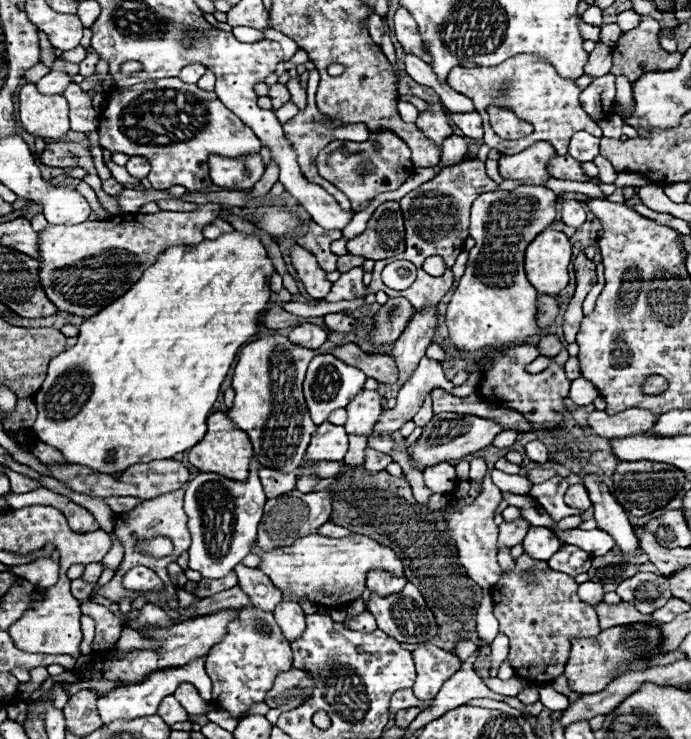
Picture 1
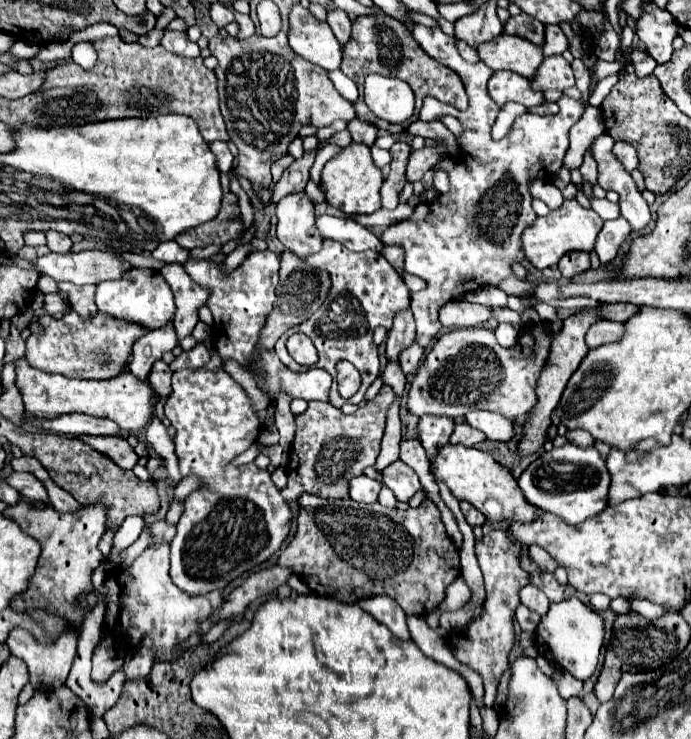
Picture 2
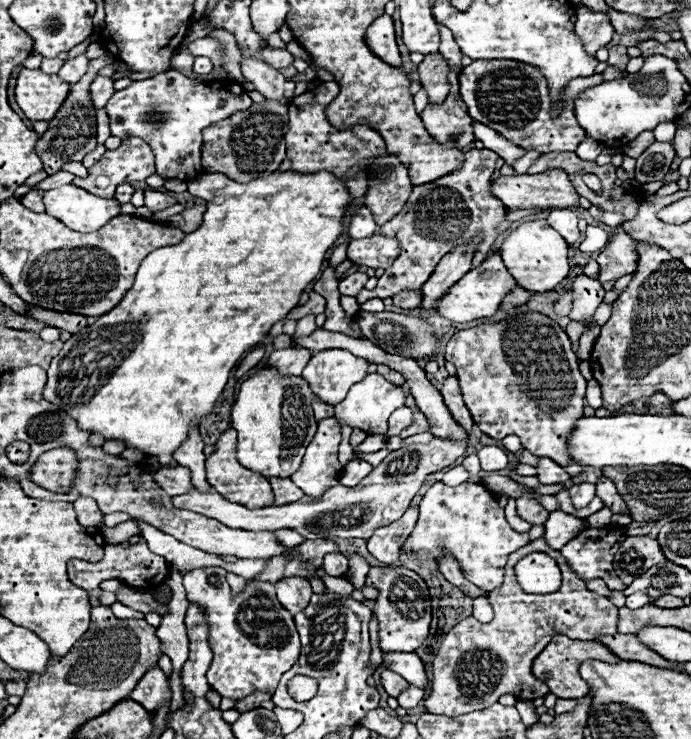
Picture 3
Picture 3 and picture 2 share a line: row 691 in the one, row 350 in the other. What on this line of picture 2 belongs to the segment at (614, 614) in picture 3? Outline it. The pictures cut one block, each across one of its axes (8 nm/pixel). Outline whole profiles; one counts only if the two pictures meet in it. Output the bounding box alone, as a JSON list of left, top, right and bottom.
[408,322,554,418]

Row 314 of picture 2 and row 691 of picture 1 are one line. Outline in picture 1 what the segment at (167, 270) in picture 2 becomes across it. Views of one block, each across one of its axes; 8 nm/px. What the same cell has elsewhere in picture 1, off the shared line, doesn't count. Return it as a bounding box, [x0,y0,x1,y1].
[174,684,208,716]

